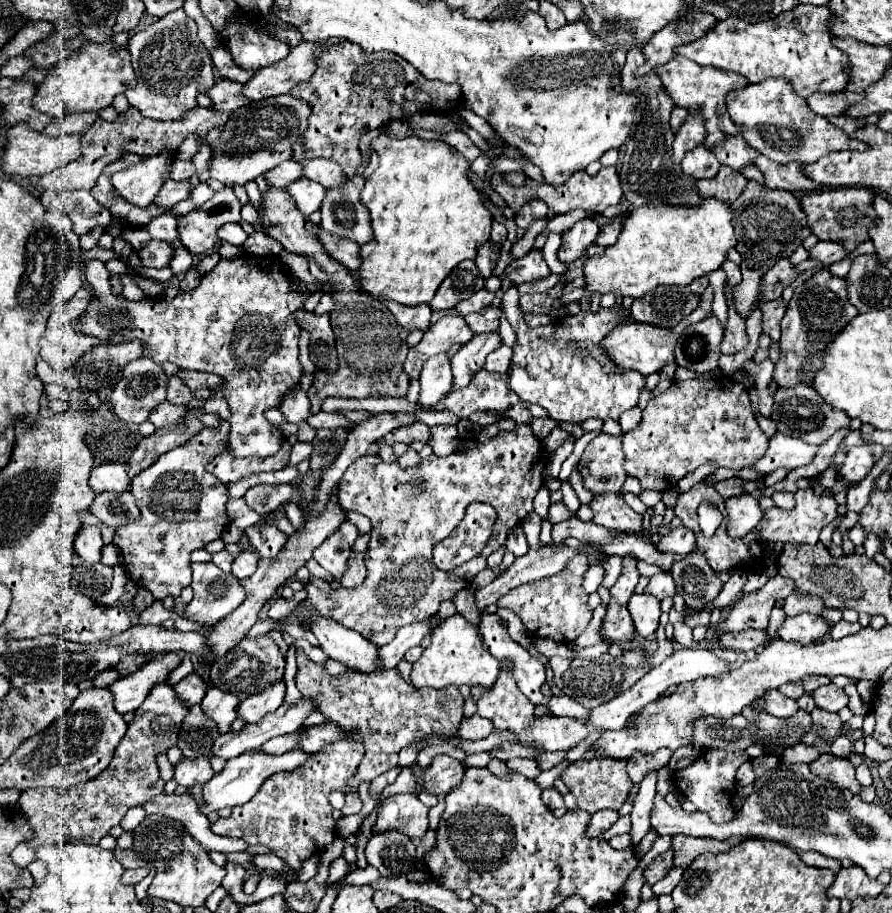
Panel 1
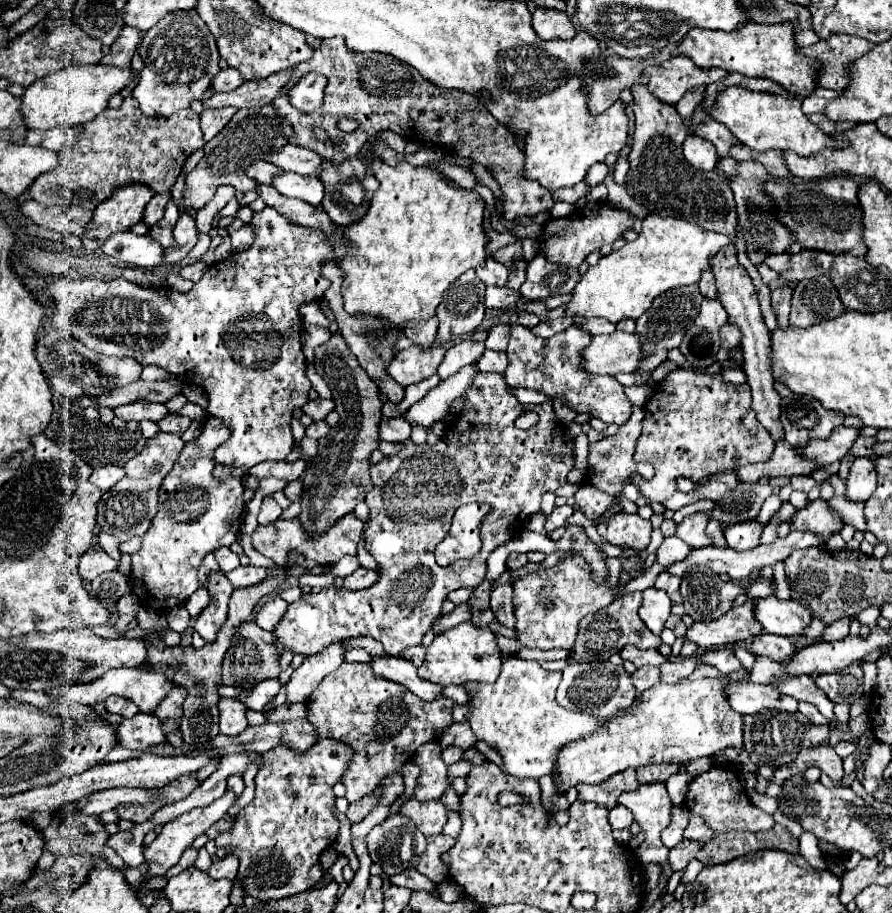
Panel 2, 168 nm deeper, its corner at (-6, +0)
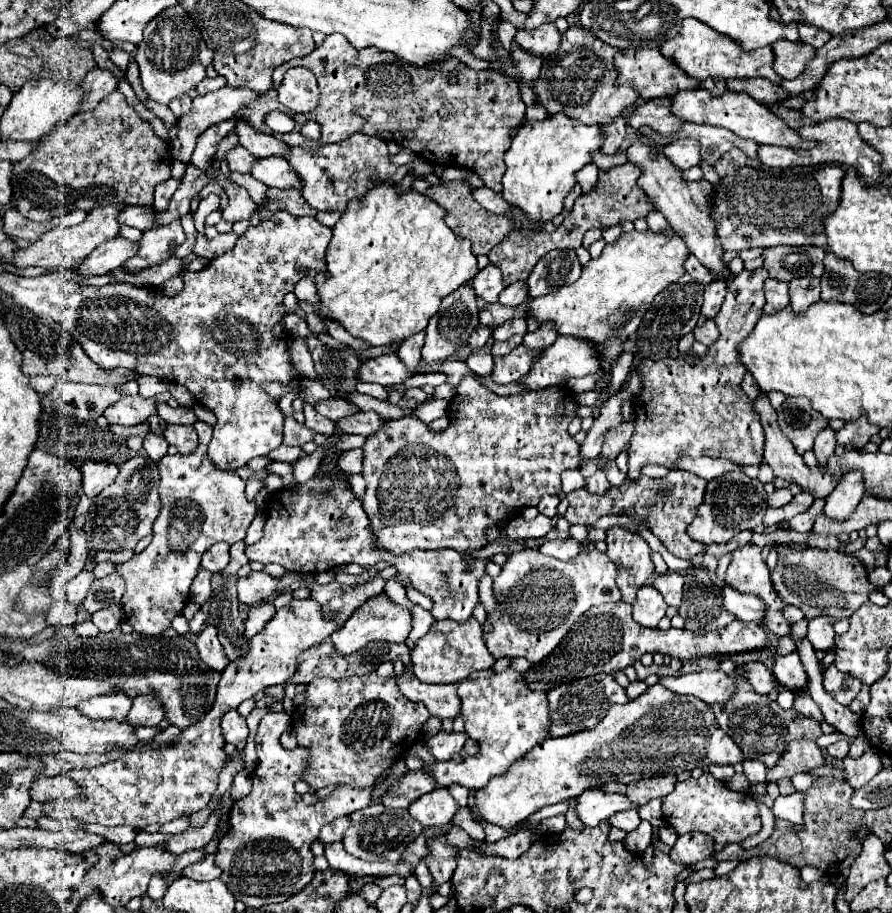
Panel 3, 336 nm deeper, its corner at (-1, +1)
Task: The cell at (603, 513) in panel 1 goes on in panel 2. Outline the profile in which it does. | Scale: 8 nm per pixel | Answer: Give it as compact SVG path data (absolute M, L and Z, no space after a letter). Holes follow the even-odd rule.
M617 513L617 515L611 515L607 527L597 527L597 533L611 545L629 547L639 555L649 545L651 521L641 519L639 515Z

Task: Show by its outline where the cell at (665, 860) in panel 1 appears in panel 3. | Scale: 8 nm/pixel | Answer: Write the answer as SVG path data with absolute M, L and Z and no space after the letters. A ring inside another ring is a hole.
M684 834L676 840L670 850L670 858L674 862L694 864L714 854L714 842L706 834Z

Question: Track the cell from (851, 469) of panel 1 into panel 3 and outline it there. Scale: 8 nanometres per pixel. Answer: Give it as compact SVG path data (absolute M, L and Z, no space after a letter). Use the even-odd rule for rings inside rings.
M852 470L852 472L844 474L844 478L834 488L834 492L826 498L824 514L834 520L844 520L854 512L854 508L858 506L858 502L862 500L864 494L866 494L864 476L860 470Z

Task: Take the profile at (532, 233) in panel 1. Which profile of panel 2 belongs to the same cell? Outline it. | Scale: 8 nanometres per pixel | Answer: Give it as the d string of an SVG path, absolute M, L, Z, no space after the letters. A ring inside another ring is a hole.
M513 325L511 327L511 341L507 347L509 367L503 373L503 379L509 387L525 387L543 391L551 397L563 399L569 407L573 407L577 413L589 411L593 417L599 417L601 421L623 425L631 415L631 401L623 393L623 385L615 377L607 375L593 375L581 369L581 351L589 345L591 333L585 329L579 329L571 325L567 331L551 337L541 339L531 333L527 327Z

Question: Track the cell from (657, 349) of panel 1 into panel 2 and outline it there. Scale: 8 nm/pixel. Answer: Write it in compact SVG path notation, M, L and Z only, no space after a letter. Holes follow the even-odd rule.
M615 331L611 335L595 335L583 351L583 369L595 375L631 373L641 361L639 335Z

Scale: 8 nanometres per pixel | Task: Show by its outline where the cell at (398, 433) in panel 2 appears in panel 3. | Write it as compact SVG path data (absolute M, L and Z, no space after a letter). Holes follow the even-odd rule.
M356 412L344 420L338 420L338 426L344 426L348 434L360 434L360 436L372 436L376 434L386 420L378 412Z

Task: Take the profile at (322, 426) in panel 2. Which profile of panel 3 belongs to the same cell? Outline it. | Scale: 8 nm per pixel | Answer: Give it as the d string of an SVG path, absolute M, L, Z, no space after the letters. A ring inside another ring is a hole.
M292 416L284 420L283 444L288 444L288 446L302 446L302 444L314 440L314 436L316 436L316 432L312 432L310 428L298 424Z

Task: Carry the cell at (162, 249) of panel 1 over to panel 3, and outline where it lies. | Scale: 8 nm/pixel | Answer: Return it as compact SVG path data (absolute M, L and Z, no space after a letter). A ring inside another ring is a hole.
M116 236L108 242L102 242L88 258L80 262L78 272L80 274L108 274L110 270L122 266L126 260L138 254L138 244L132 240L126 240L122 236Z

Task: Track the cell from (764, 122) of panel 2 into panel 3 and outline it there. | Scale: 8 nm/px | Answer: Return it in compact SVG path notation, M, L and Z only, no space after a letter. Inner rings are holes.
M706 88L682 90L672 98L672 112L686 122L694 124L712 124L732 130L740 138L754 140L758 144L774 144L774 146L788 146L788 148L804 148L804 138L792 130L780 116L776 116L768 106L756 102L752 96L744 92L730 92L726 90L722 96L712 96Z

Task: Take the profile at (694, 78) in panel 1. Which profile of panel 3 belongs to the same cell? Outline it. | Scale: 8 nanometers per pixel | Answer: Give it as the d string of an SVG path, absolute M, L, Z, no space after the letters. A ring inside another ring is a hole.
M646 48L646 50L624 50L616 54L616 66L618 66L618 84L632 82L632 86L638 88L638 94L644 100L654 100L654 98L672 98L680 90L688 90L698 86L696 78L690 78L682 68L676 66L674 60L668 60L660 54L658 48Z

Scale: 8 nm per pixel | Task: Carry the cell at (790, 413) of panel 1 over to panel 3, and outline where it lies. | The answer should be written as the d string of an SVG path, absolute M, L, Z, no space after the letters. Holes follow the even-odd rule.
M786 398L776 412L780 430L792 440L798 454L812 450L816 434L828 426L828 418L812 410L808 398Z

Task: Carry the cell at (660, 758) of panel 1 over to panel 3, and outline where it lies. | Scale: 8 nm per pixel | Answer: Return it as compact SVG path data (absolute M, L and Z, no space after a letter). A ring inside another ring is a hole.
M654 776L654 778L636 780L628 784L626 794L636 806L640 806L652 798L664 798L666 794L670 794L674 790L676 780L678 780L676 776Z

